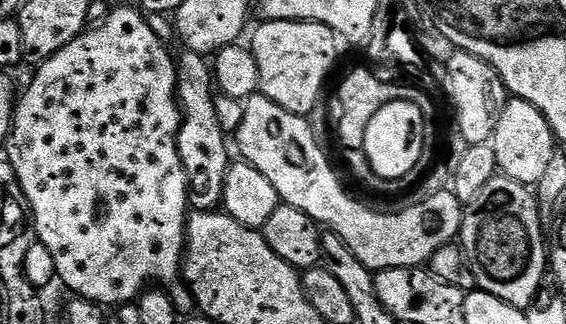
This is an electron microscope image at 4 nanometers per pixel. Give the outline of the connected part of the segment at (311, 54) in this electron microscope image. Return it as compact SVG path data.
M261 22L251 49L259 64L260 93L292 114L312 115L317 97L337 62L339 39L331 28L314 22Z

